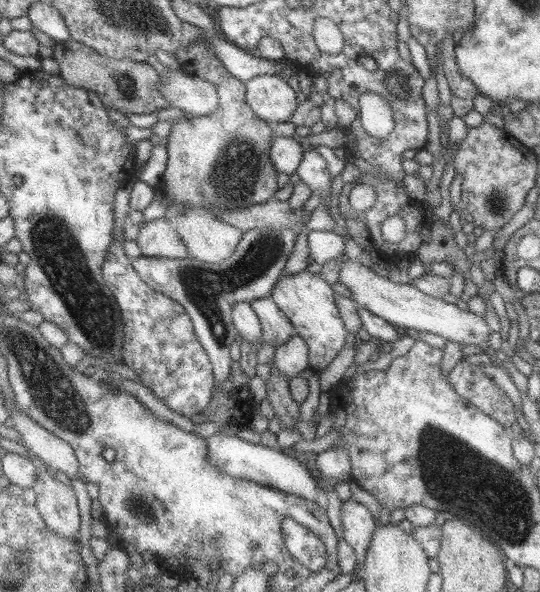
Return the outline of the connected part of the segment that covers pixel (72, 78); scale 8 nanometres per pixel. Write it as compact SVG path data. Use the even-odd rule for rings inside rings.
M71 39L56 41L52 51L51 57L58 64L58 74L61 78L69 86L91 91L99 98L103 107L115 110L124 117L132 114L150 114L159 109L169 108L157 88L159 76L146 62L107 58Z

